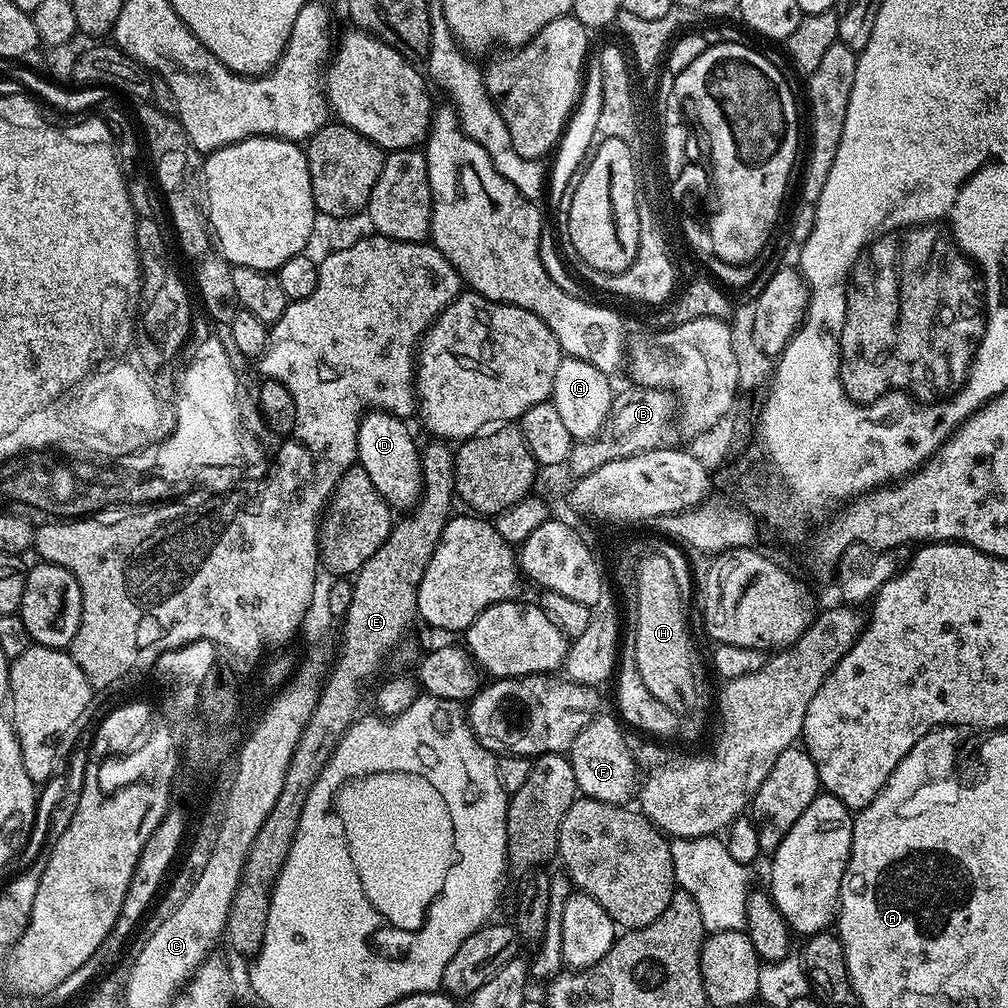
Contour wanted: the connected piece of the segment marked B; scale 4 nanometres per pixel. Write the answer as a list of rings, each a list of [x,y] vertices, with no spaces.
[[[632,386],[629,392],[615,393],[612,409],[604,429],[595,440],[581,440],[573,443],[572,452],[568,455],[568,468],[573,477],[579,478],[586,474],[594,474],[598,466],[606,466],[606,462],[614,462],[618,458],[630,458],[634,454],[642,454],[659,448],[671,448],[676,441],[676,412],[678,416],[678,396],[667,388],[641,388]]]

